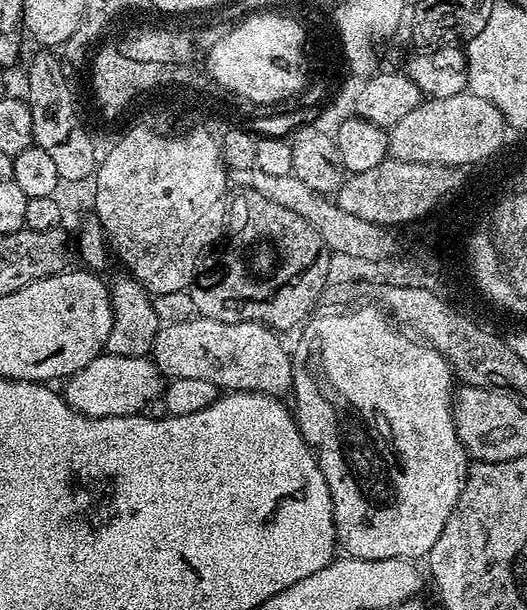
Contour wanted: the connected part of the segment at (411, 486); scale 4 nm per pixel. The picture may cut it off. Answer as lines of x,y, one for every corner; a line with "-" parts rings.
352,305
347,309
340,309
344,311
332,311
329,315
313,314
299,328
298,334
300,336
296,339
296,344
291,344
290,354
292,356
292,390
290,392
291,398
296,398
296,407
294,406
294,418
298,429
302,433
302,437
308,442
308,446
312,448
312,452
316,455
318,465
322,469
322,477
326,477
326,485
330,489
330,497
332,498
332,512
334,513
334,525
336,526
336,541
342,548
345,556
354,559
410,559
413,561
423,560
430,553
430,549
434,549
434,541
438,541
438,537
442,535
442,529
446,525
446,521
450,517
450,513
454,509
454,505
458,501
458,497
464,488
464,479
468,475
468,468
470,466
470,456
464,447
458,441
456,436
456,426
452,420
452,396
454,394
454,376
452,374
452,366
450,366
441,355
437,353
434,348
428,346
427,342
417,341
411,334
405,333
398,329
397,324
379,306
376,305

